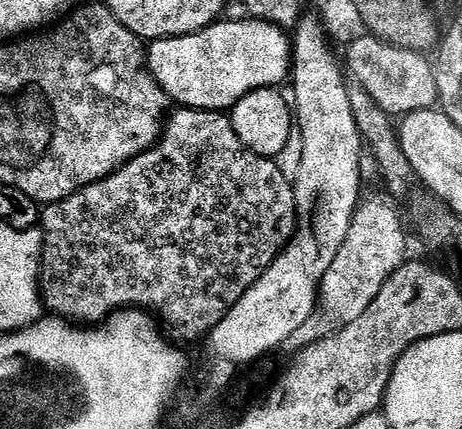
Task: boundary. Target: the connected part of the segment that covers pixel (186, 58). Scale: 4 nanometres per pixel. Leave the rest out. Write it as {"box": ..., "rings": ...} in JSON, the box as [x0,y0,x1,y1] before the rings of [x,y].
{"box":[146,16,292,112],"rings":[[[249,16],[243,17],[243,22],[226,22],[219,20],[213,26],[204,28],[195,34],[180,36],[179,38],[156,38],[149,43],[146,51],[146,65],[149,66],[152,76],[164,88],[164,92],[169,96],[171,103],[188,110],[217,110],[219,112],[230,112],[238,101],[244,99],[249,93],[256,92],[258,89],[268,89],[270,87],[281,87],[281,82],[286,82],[291,77],[292,67],[292,38],[283,27],[274,26],[270,22],[261,22],[259,18]]]}

